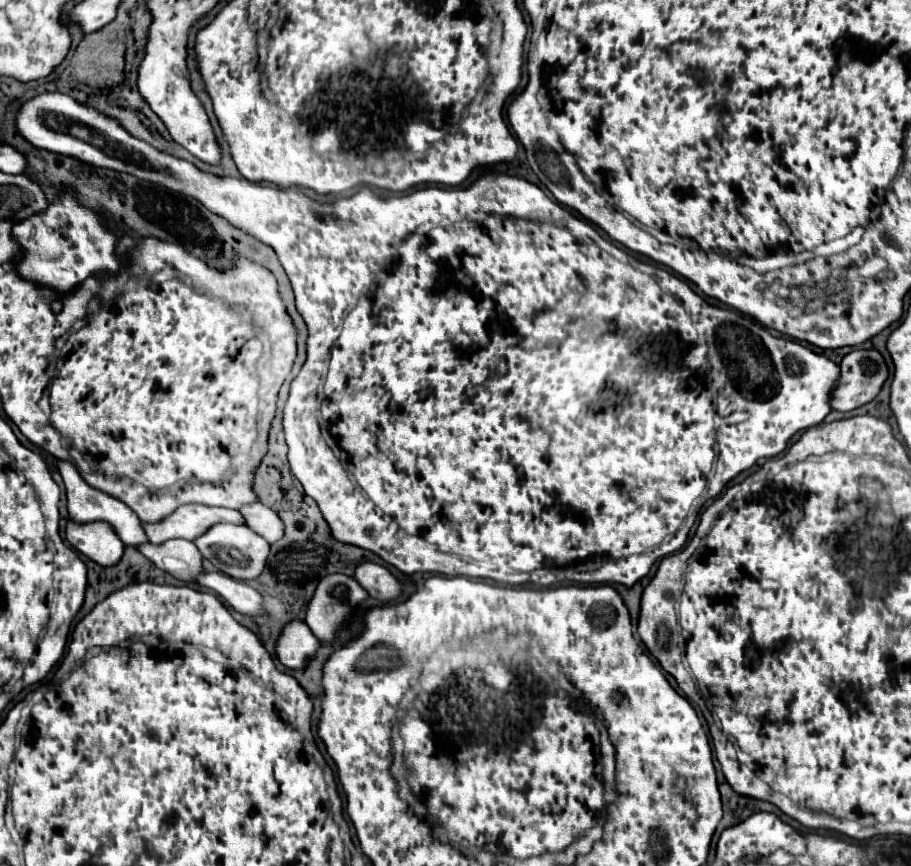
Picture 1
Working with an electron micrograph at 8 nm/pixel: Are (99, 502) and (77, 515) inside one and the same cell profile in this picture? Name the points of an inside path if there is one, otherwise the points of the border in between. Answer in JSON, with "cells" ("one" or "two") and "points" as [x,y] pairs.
{"cells":"one","points":[[106,507],[102,513]]}

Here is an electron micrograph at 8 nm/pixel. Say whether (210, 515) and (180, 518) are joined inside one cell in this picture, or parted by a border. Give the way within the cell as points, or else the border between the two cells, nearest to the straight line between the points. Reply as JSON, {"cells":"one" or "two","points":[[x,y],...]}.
{"cells":"one","points":[[195,519]]}

